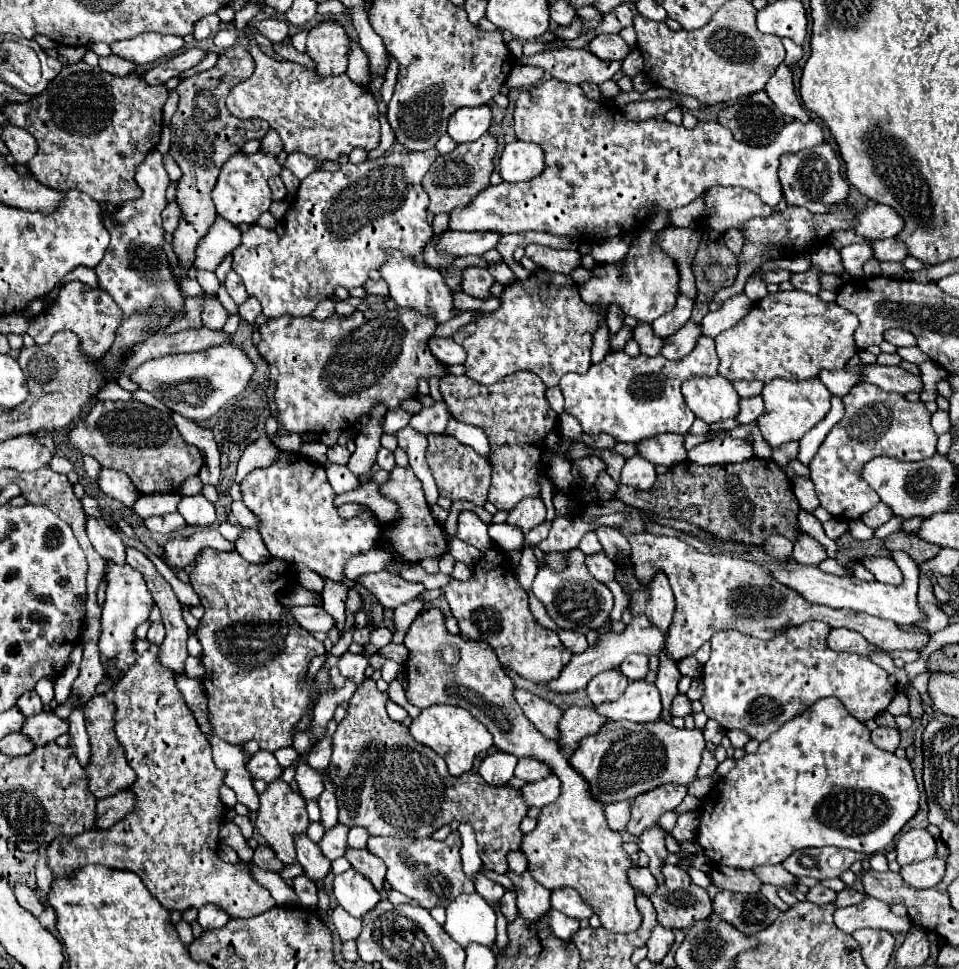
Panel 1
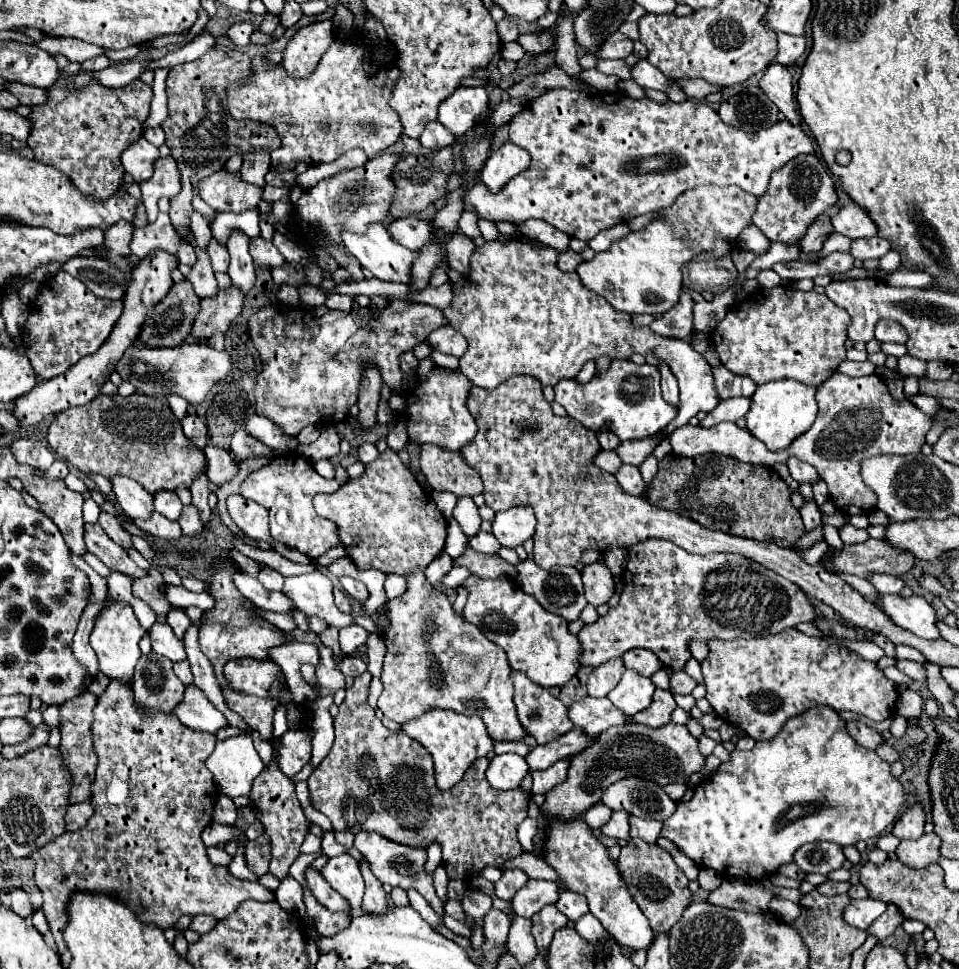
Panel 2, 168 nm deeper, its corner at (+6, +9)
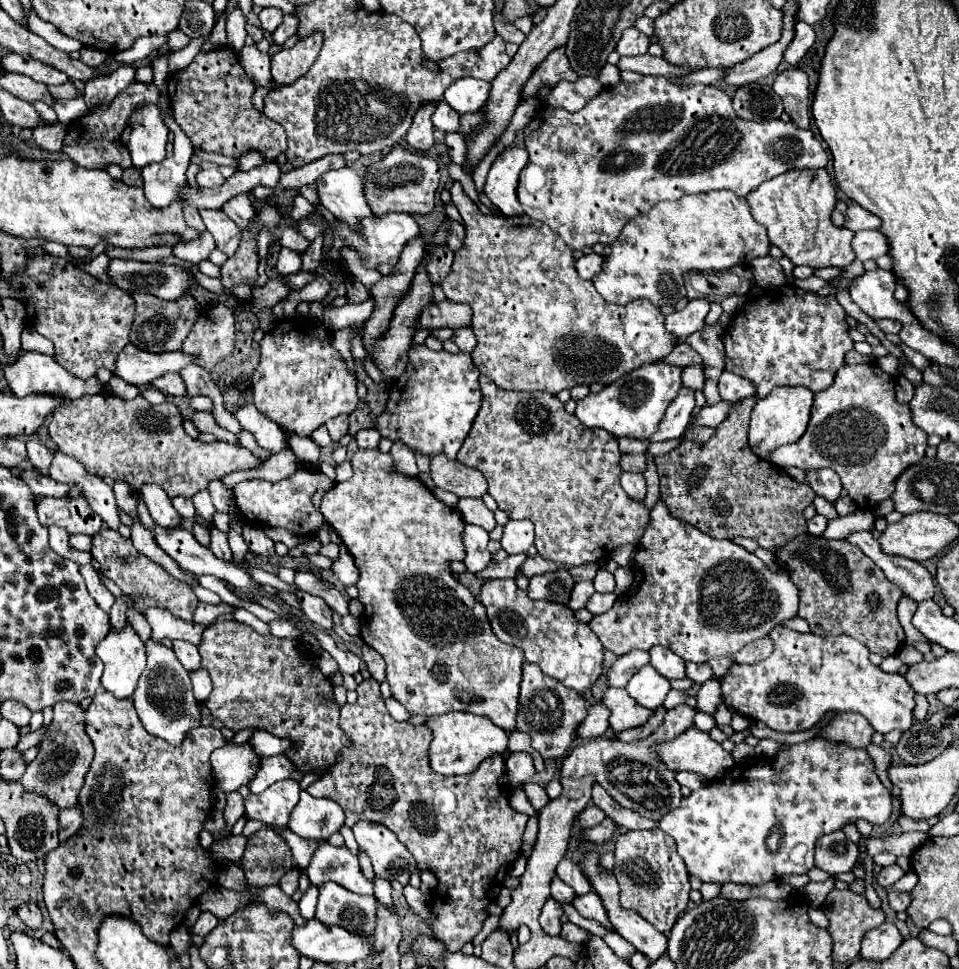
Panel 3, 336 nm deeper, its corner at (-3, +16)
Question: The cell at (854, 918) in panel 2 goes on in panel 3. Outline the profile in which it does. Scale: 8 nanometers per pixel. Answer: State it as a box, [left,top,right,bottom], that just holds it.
[885,872,917,894]

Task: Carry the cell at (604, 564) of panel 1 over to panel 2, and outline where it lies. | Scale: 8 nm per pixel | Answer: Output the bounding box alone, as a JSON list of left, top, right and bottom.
[582,563,614,607]

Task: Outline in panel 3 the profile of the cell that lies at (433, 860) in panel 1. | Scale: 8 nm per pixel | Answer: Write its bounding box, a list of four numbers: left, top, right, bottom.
[353,822,419,886]

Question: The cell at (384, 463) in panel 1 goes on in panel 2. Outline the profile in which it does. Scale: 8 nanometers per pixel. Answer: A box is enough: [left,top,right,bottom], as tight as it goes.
[358,443,378,463]

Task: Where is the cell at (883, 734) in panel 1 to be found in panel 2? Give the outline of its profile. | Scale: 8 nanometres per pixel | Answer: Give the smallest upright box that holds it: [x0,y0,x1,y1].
[846,721,884,749]

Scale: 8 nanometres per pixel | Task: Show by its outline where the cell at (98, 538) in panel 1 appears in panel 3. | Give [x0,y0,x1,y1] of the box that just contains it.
[91,528,197,620]

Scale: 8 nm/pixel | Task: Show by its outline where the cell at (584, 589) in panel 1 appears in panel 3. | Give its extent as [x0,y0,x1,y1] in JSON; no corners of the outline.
[529,570,575,604]

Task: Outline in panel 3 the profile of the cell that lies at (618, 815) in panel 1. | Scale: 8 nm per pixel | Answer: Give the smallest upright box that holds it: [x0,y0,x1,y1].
[579,804,605,828]

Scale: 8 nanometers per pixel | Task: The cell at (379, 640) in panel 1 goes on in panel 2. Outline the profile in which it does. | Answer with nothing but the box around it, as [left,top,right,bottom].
[336,625,370,669]

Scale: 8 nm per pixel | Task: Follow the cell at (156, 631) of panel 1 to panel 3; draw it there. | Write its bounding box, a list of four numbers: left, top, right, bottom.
[173,640,201,670]

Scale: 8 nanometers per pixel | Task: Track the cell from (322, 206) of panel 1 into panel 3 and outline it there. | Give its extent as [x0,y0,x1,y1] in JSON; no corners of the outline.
[433,102,461,132]

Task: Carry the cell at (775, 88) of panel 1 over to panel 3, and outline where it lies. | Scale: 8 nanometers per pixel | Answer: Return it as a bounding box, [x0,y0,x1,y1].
[773,68,811,128]

